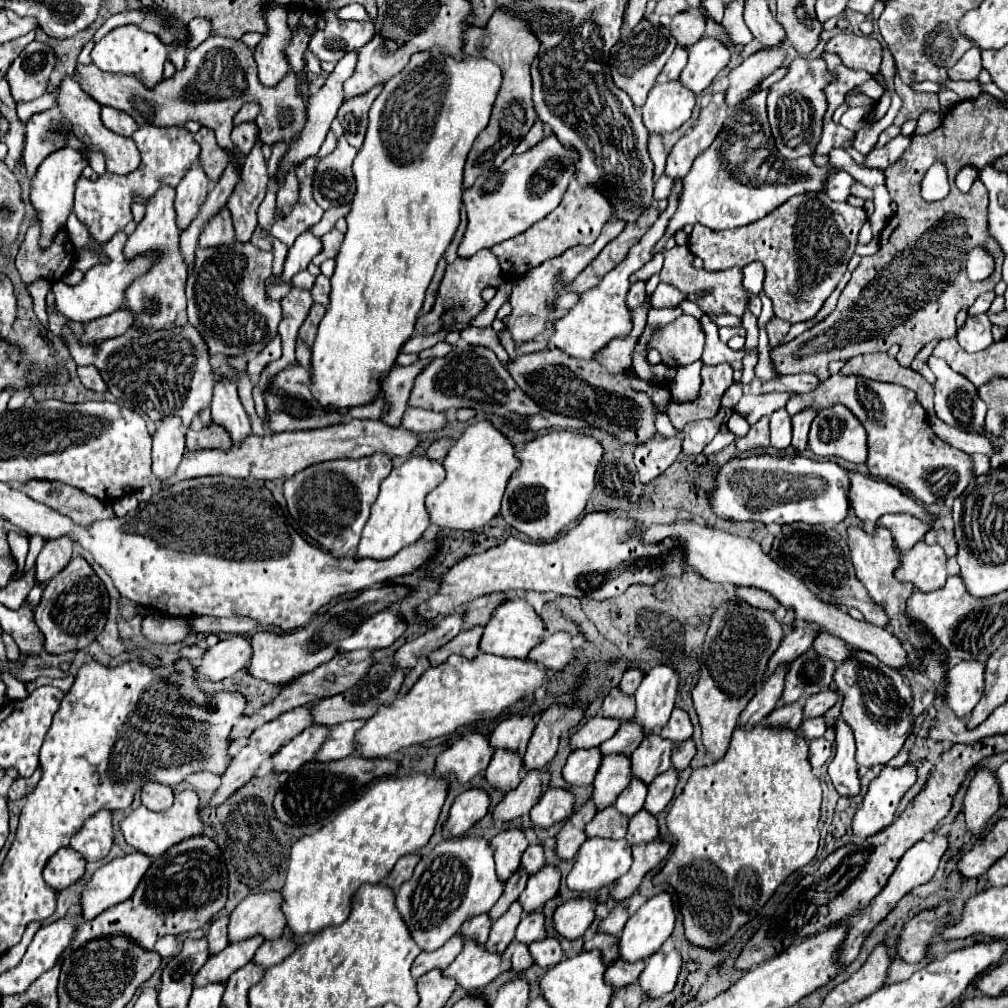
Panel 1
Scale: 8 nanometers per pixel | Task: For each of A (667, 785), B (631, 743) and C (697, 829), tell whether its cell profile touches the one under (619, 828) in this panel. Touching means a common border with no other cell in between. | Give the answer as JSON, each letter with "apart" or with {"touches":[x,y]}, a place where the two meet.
{"A":"apart","B":"apart","C":"apart"}

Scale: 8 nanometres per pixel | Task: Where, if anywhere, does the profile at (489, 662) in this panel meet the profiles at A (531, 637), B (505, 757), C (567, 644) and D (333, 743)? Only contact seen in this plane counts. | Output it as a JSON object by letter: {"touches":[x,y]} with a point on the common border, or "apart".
{"A":{"touches":[503,656]},"B":"apart","C":{"touches":[543,664]},"D":{"touches":[357,733]}}

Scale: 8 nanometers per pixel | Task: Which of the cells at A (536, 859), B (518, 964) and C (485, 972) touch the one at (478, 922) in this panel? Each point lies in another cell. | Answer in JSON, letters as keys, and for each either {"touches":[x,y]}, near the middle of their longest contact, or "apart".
{"A":"apart","B":"apart","C":{"touches":[476,941]}}

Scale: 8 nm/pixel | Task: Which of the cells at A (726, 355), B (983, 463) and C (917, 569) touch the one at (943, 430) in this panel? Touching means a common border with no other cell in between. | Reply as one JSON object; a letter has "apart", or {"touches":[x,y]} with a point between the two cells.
{"A":"apart","B":{"touches":[982,453]},"C":"apart"}

